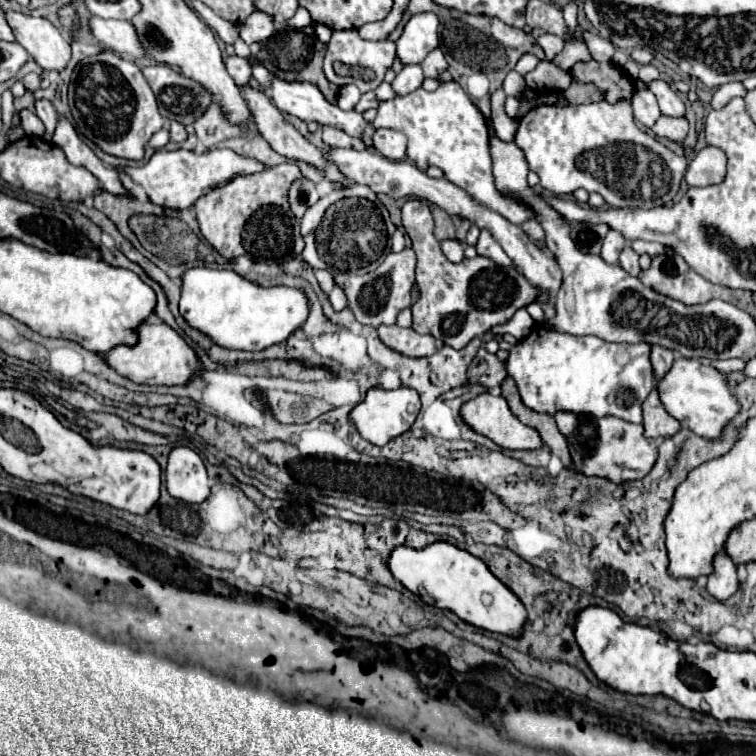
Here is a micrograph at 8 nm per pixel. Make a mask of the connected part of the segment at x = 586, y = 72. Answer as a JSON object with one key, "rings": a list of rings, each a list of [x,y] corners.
{"rings":[[[591,59],[587,63],[577,63],[571,71],[581,83],[595,83],[605,93],[605,99],[611,103],[623,97],[629,99],[633,95],[633,83],[621,67],[611,67]]]}

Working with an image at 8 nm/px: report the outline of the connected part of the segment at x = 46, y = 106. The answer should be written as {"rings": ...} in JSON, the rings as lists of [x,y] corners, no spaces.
{"rings":[[[39,99],[37,103],[35,103],[35,113],[37,113],[37,117],[45,123],[45,135],[43,135],[43,139],[47,141],[47,143],[53,143],[53,131],[55,131],[55,125],[57,125],[57,119],[59,119],[59,115],[57,115],[57,111],[53,109],[53,105],[47,101],[47,99]]]}

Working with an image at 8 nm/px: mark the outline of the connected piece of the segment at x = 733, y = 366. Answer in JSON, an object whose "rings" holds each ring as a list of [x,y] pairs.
{"rings":[[[699,359],[705,365],[713,365],[715,369],[719,369],[721,373],[731,373],[731,371],[743,371],[745,369],[745,361],[743,359]]]}

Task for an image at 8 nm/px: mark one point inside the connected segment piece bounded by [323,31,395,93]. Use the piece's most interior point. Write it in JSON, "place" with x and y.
{"place":[346,46]}

